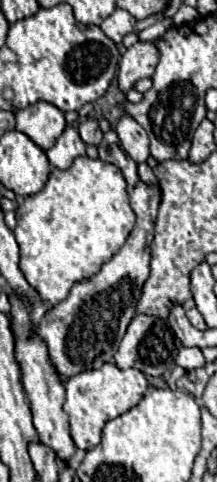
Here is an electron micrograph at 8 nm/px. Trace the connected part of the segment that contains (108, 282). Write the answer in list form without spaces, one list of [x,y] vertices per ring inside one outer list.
[[[138,182],[134,188],[130,188],[130,206],[136,212],[136,226],[130,232],[126,244],[112,256],[110,262],[106,262],[102,266],[102,270],[98,274],[94,274],[92,278],[86,278],[84,282],[76,282],[76,286],[72,286],[72,290],[70,290],[70,296],[66,300],[62,300],[60,304],[52,306],[40,320],[38,336],[48,344],[50,358],[52,358],[60,376],[70,378],[78,372],[100,368],[106,362],[114,362],[114,352],[116,352],[130,320],[136,316],[136,304],[138,304],[142,286],[150,274],[150,242],[154,236],[154,220],[158,214],[158,204],[160,204],[160,190],[156,186]]]

